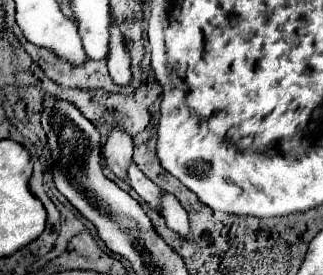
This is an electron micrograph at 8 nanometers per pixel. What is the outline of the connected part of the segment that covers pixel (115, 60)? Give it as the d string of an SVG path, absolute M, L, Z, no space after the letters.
M117 25L111 27L111 53L107 57L107 63L109 63L111 79L117 85L129 85L131 83L131 77L133 77L131 75L131 57L127 53L123 35L121 35Z

